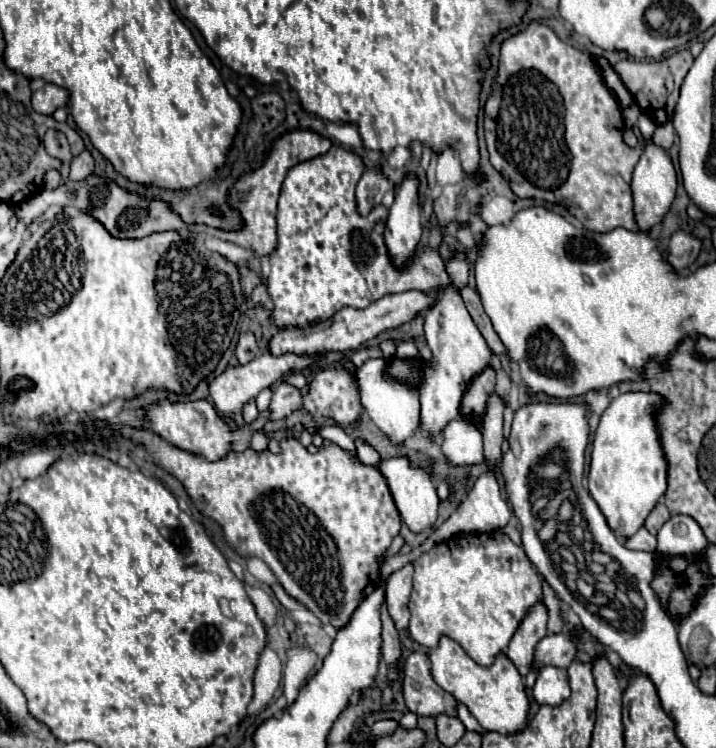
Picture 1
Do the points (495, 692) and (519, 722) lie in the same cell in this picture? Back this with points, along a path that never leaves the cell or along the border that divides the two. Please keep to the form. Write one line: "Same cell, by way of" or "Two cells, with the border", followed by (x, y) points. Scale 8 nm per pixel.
Same cell, by way of (513, 716)

